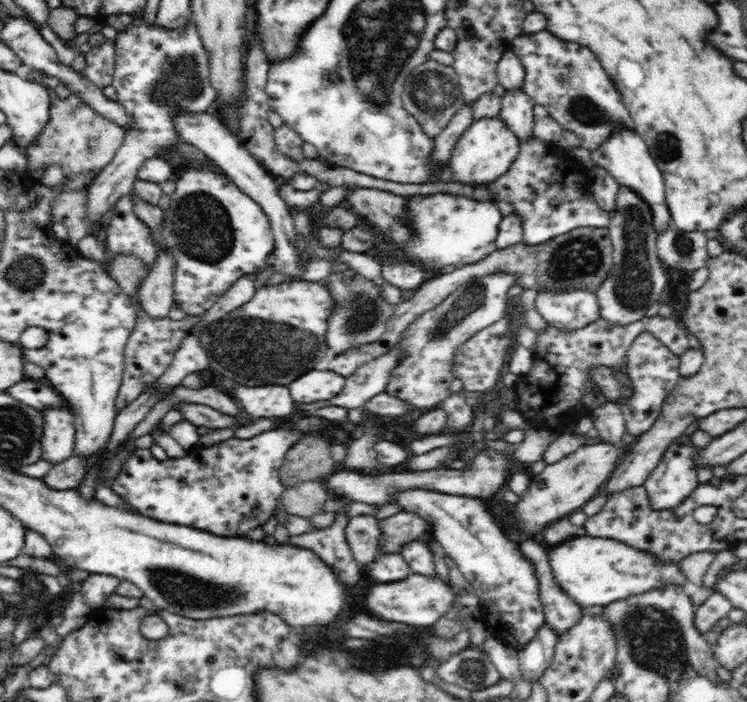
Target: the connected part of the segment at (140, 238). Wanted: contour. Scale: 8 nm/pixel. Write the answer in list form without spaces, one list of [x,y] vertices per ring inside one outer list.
[[[131,194],[122,197],[110,212],[107,250],[111,254],[135,254],[151,270],[156,254],[150,248],[149,236],[142,222],[134,215]]]

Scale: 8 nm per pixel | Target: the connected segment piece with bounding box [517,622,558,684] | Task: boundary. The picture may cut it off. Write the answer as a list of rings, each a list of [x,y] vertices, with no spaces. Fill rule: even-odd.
[[[545,622],[537,635],[522,650],[517,651],[520,676],[528,683],[537,683],[544,670],[550,666],[556,642],[558,635]]]

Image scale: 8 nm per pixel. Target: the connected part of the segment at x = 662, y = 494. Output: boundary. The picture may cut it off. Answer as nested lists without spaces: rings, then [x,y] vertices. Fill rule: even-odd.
[[[682,434],[678,436],[664,452],[662,460],[658,462],[658,466],[652,470],[645,480],[643,486],[647,492],[647,499],[652,510],[670,510],[676,508],[678,504],[682,504],[698,486],[696,477],[697,466],[695,466],[695,456],[698,447],[694,446],[691,436]]]

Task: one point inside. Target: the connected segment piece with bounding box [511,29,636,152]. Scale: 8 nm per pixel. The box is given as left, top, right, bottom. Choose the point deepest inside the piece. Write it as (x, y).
(566, 79)

